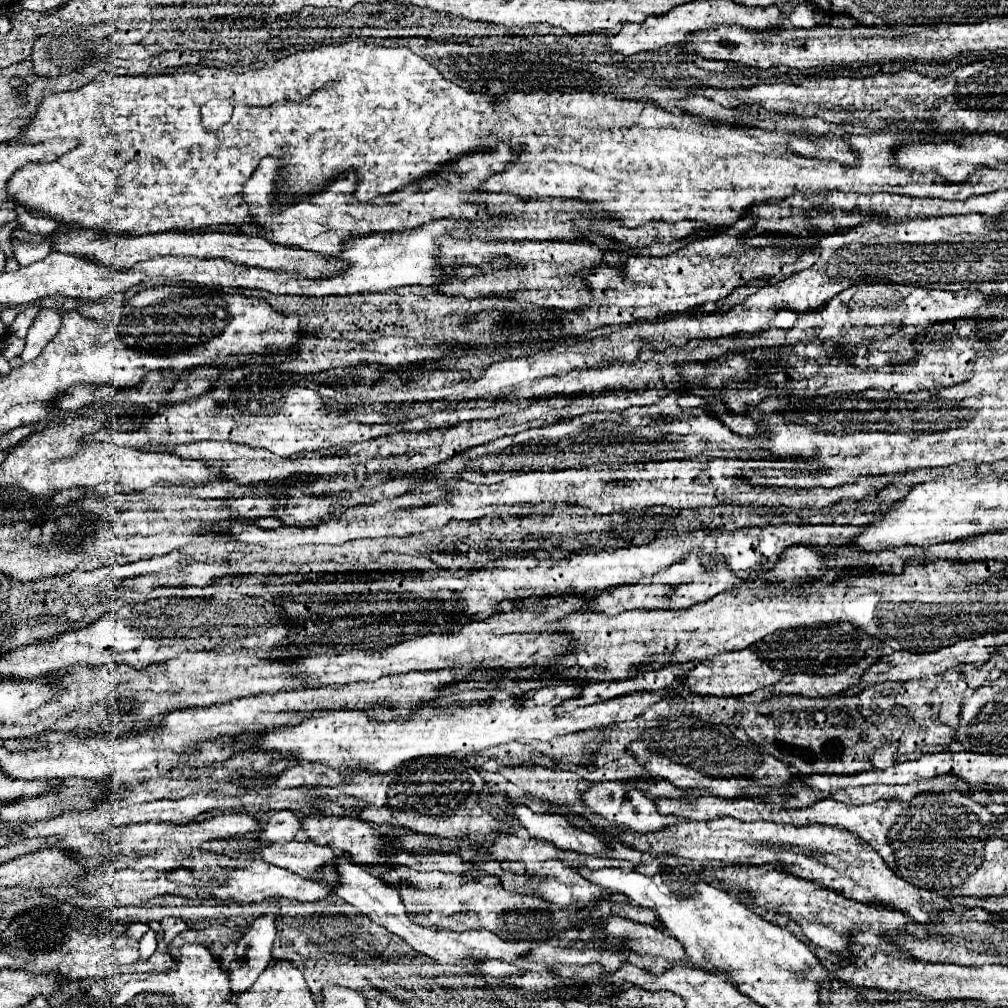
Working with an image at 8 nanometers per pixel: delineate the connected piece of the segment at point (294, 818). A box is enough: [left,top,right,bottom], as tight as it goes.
[256,810,302,842]

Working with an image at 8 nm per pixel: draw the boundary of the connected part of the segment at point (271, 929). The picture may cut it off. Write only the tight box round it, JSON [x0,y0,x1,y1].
[230,916,276,994]

